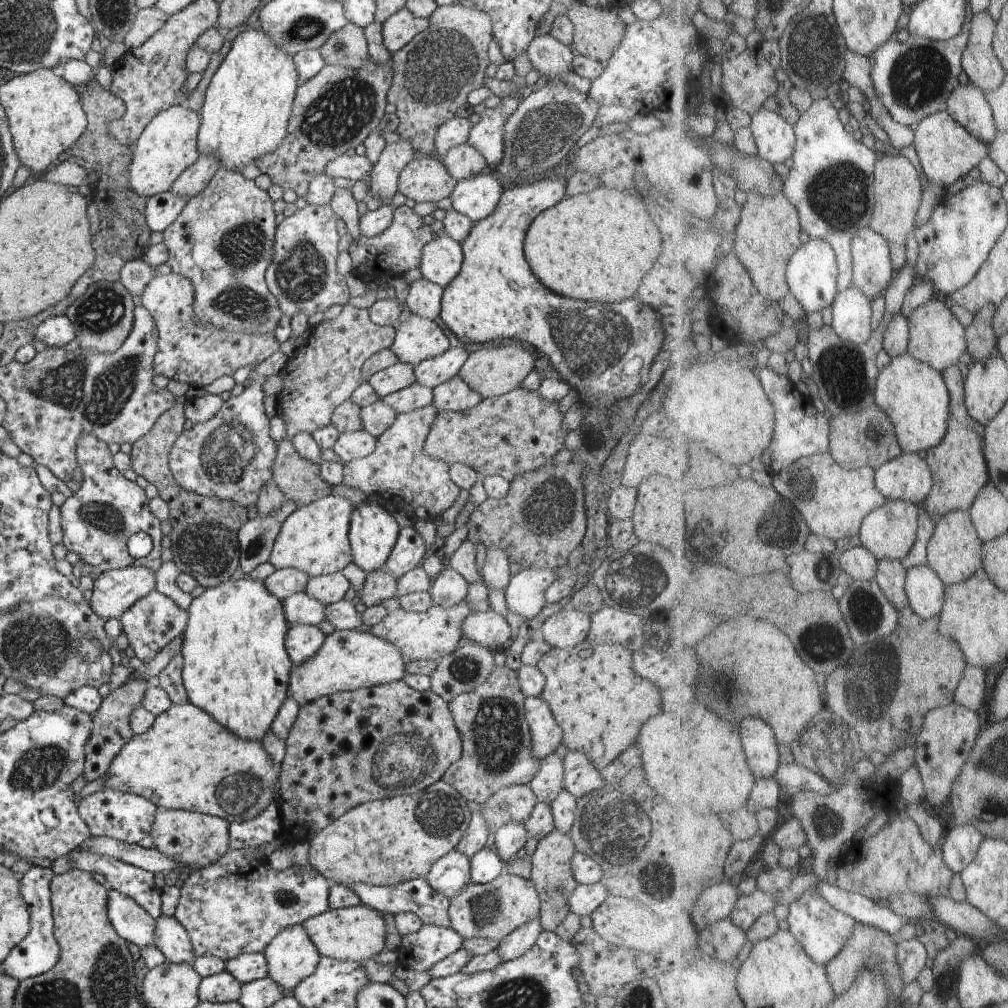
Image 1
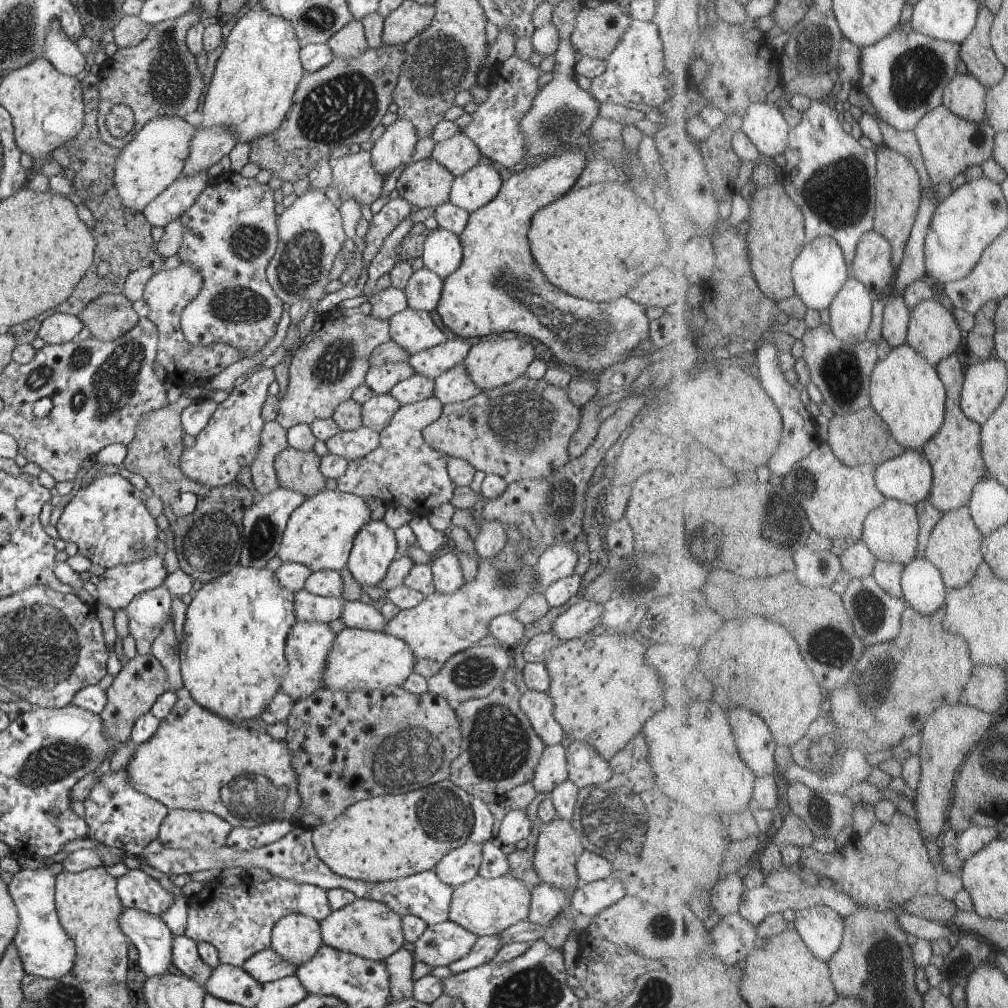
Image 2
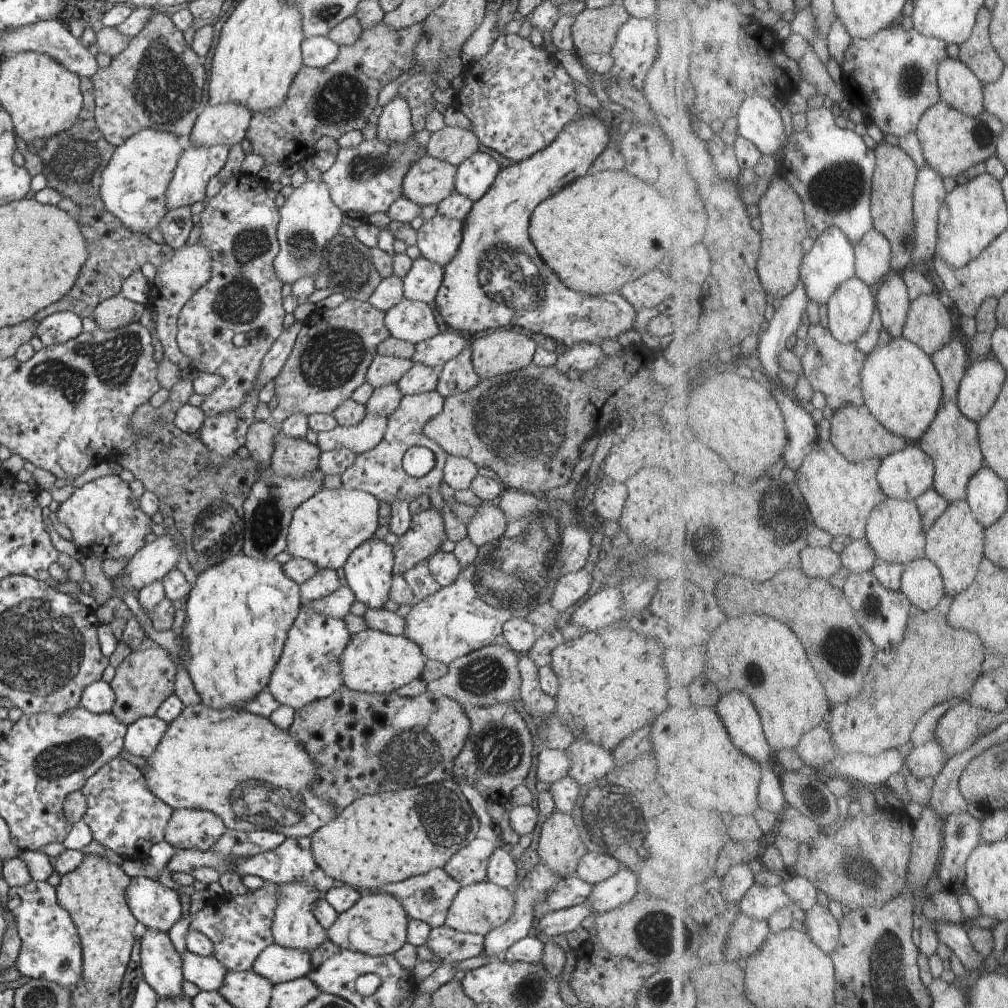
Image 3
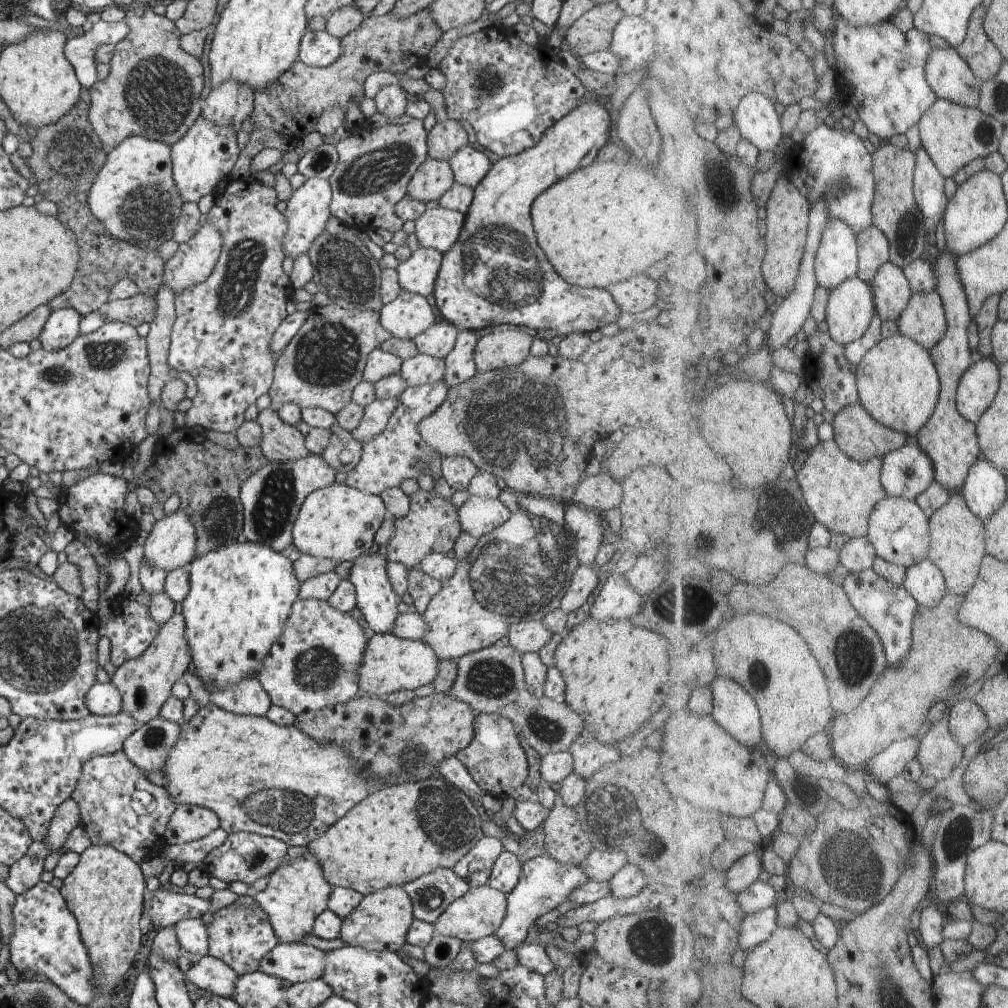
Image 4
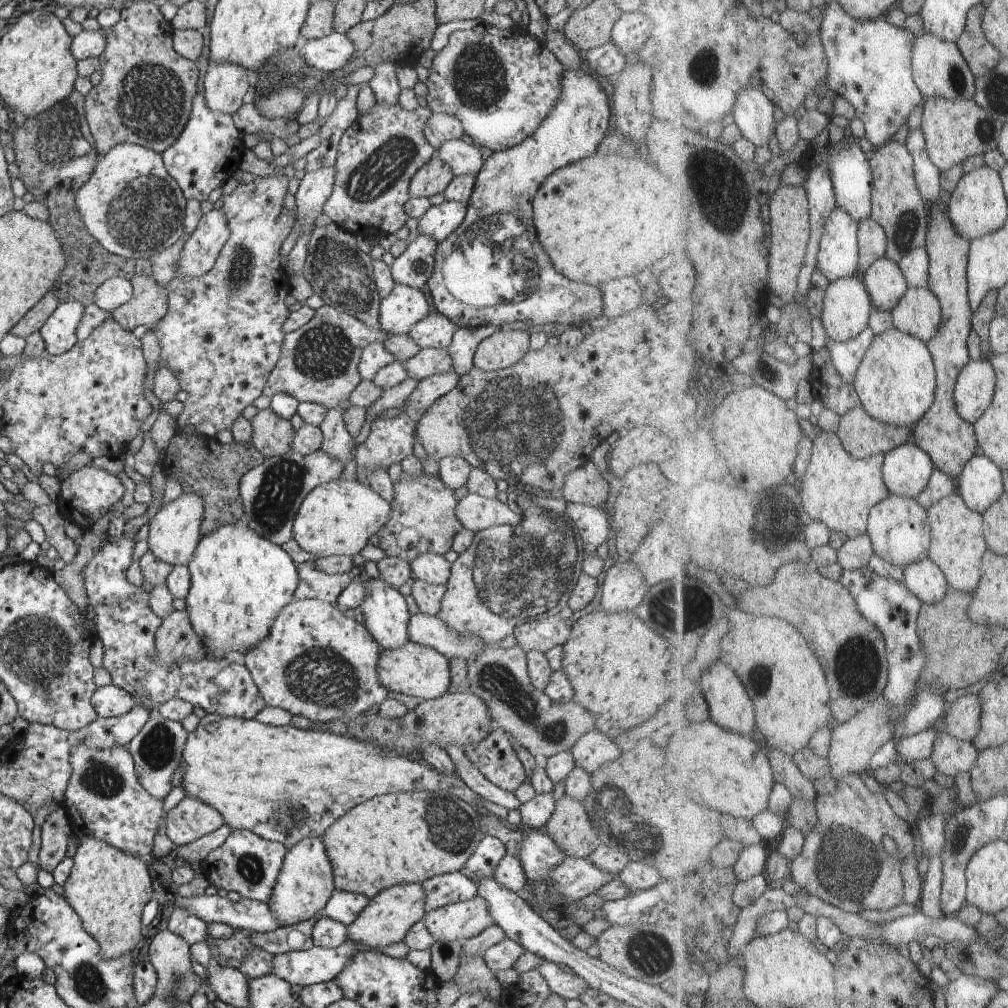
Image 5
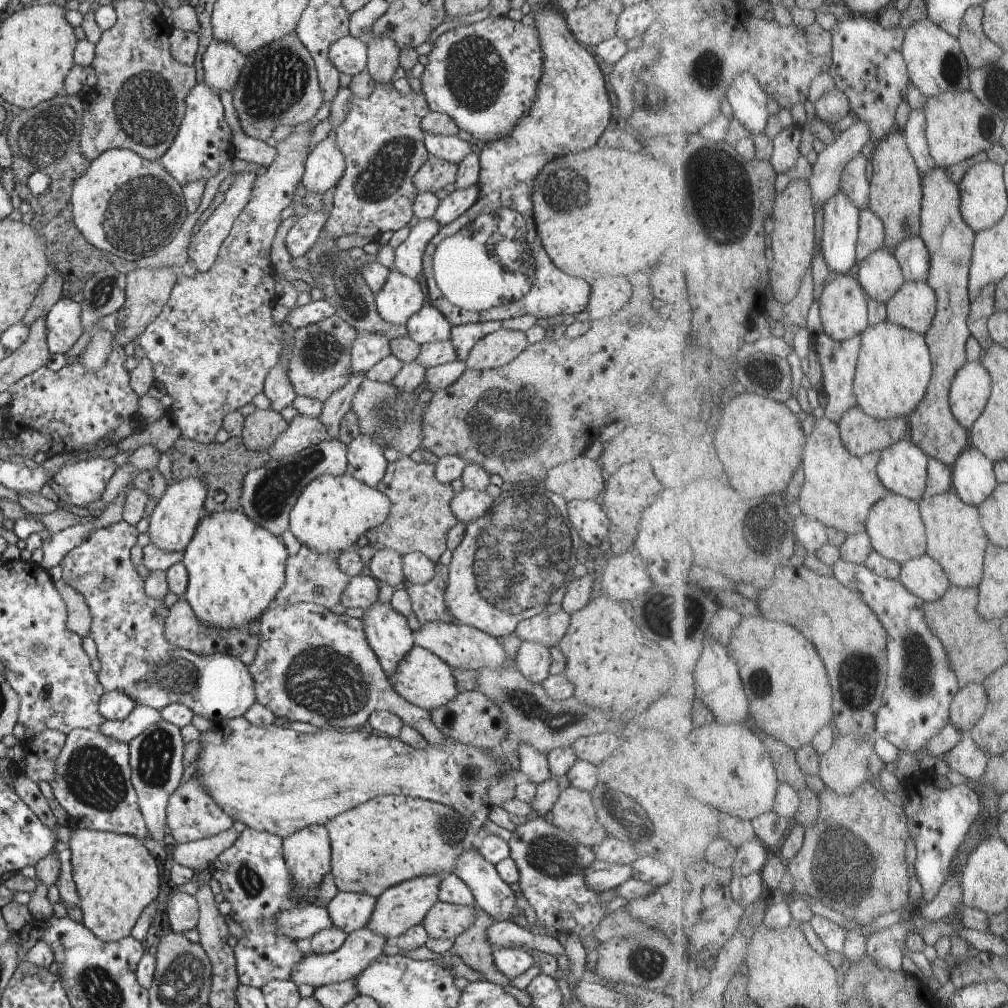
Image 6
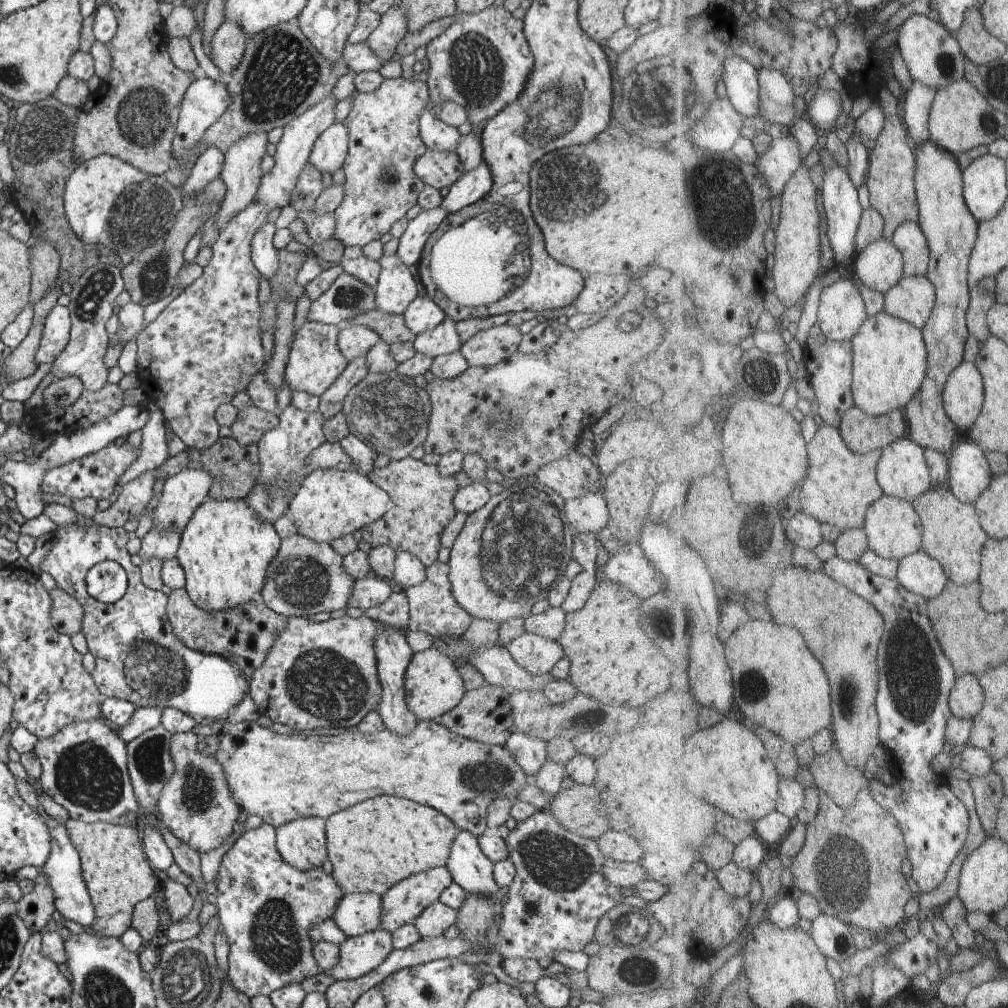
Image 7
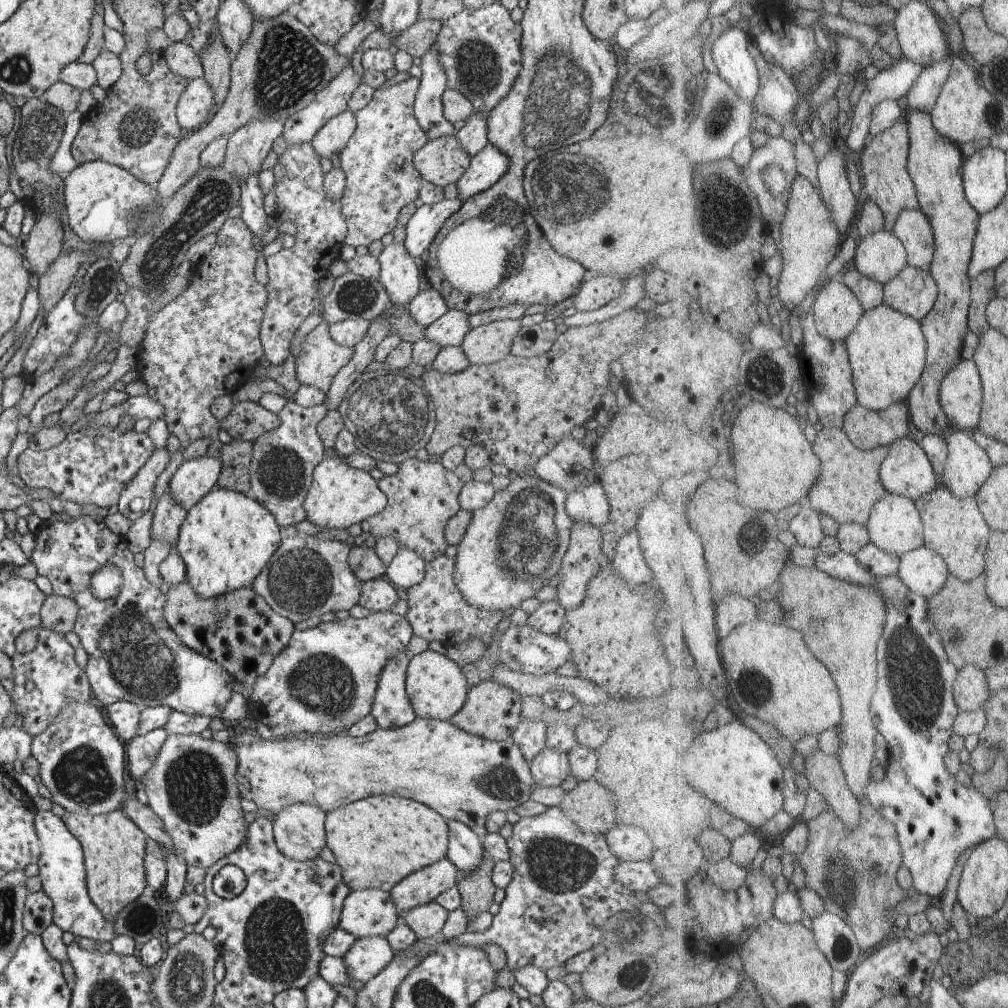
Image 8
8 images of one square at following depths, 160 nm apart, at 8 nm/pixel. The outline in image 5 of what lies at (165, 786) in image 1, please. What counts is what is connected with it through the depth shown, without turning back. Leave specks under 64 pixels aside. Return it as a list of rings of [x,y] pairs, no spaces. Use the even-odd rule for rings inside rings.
[[[206,713],[206,715],[199,719],[196,730],[187,734],[185,742],[185,748],[183,750],[181,761],[179,766],[183,770],[182,786],[184,788],[184,794],[186,797],[192,797],[198,799],[204,804],[210,805],[215,808],[220,814],[226,825],[228,825],[232,831],[238,829],[246,829],[256,834],[256,836],[268,839],[269,841],[276,841],[283,844],[288,849],[294,846],[297,842],[304,840],[306,837],[321,837],[325,830],[343,814],[346,814],[350,809],[353,809],[357,804],[371,799],[378,795],[385,795],[397,792],[406,791],[432,791],[438,794],[445,794],[450,796],[456,795],[458,798],[464,800],[469,805],[472,805],[474,810],[477,807],[482,807],[479,800],[479,796],[474,793],[462,779],[456,775],[445,775],[438,772],[434,767],[428,765],[422,761],[418,755],[406,755],[399,756],[396,753],[388,753],[380,747],[375,747],[370,743],[358,740],[348,735],[337,735],[335,732],[330,731],[318,731],[310,729],[297,729],[294,726],[286,725],[275,727],[272,725],[264,724],[259,720],[245,719],[240,717],[223,717],[216,713]]]

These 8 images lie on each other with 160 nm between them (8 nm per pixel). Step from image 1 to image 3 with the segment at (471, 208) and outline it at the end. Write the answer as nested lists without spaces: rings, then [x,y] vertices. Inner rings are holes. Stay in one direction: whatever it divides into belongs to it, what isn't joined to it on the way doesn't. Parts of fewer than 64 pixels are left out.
[[[476,151],[457,166],[455,191],[476,202],[492,186],[500,167],[486,152]]]

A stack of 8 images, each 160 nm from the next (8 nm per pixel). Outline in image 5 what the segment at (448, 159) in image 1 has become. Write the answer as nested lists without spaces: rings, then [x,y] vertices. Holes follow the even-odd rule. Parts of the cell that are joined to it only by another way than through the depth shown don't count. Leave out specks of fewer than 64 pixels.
[[[431,113],[423,129],[426,140],[435,151],[445,142],[462,138],[465,133],[460,120],[448,113]]]

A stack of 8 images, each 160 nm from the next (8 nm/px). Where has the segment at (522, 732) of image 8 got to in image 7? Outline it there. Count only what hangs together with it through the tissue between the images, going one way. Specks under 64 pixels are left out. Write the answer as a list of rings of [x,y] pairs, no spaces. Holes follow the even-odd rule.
[[[514,730],[506,746],[530,780],[547,760],[547,742],[536,736]]]

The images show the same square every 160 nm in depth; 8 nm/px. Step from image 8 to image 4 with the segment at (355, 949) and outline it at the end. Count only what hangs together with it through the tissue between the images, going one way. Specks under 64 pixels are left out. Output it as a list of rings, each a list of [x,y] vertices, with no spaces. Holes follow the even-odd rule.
[[[279,943],[260,960],[261,972],[280,978],[286,985],[321,978],[326,952],[304,943]]]

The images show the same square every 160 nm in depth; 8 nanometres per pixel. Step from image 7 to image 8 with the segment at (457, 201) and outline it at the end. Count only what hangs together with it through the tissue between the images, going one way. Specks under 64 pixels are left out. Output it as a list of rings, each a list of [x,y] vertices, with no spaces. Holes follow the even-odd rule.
[[[489,142],[471,158],[468,170],[455,182],[458,199],[464,202],[488,190],[507,173],[509,164],[509,158]]]

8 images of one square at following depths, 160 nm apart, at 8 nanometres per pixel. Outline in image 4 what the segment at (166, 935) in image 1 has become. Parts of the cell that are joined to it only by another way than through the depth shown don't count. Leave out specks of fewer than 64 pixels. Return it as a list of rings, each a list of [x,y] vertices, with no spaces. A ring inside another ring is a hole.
[[[205,955],[185,973],[187,980],[196,984],[202,991],[216,996],[232,998],[238,974],[222,960]]]

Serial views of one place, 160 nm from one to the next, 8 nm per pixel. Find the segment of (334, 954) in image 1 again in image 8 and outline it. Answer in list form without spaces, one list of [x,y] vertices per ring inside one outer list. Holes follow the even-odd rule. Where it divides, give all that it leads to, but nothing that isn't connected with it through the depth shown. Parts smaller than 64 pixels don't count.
[[[444,857],[410,873],[397,882],[389,893],[399,916],[402,916],[411,908],[434,901],[439,894],[456,885],[459,879],[460,871],[450,859]]]

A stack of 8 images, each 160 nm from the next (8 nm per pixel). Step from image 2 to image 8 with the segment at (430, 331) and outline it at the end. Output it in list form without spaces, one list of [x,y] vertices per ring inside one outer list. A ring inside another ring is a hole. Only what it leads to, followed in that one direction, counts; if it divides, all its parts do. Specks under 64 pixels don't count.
[[[390,243],[385,246],[378,256],[380,263],[379,283],[384,287],[385,293],[389,296],[392,304],[404,307],[420,292],[420,272],[418,272],[418,260],[406,250],[402,243]]]

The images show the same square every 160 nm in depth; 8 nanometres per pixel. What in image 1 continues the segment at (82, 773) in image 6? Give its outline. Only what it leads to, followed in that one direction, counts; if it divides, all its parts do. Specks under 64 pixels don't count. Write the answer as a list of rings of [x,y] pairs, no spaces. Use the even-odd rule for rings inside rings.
[[[104,788],[82,799],[77,809],[92,837],[110,837],[137,845],[149,835],[158,811],[158,807],[148,799],[111,788]]]

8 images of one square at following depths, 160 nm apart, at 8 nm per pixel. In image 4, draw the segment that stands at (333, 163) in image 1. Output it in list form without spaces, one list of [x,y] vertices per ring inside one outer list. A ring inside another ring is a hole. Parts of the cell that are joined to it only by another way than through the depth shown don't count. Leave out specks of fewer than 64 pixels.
[[[413,119],[406,124],[385,125],[377,129],[370,127],[368,120],[350,124],[350,136],[335,145],[338,151],[338,166],[330,176],[329,184],[332,190],[330,214],[338,217],[345,227],[370,232],[384,228],[394,233],[403,228],[403,221],[396,216],[396,204],[407,196],[407,185],[416,170],[427,160],[427,132],[423,121]]]

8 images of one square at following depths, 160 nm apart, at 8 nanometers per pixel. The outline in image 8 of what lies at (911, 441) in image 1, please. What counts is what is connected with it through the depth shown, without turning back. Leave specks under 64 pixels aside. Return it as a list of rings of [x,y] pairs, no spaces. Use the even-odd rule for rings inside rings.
[[[886,304],[867,311],[859,328],[849,338],[848,344],[855,368],[859,404],[867,406],[870,410],[885,411],[896,403],[908,402],[910,395],[922,382],[924,373],[927,372],[930,342],[923,322]]]

